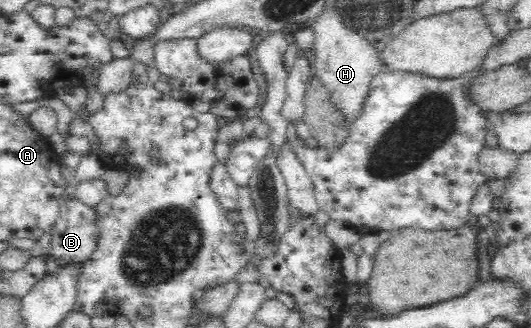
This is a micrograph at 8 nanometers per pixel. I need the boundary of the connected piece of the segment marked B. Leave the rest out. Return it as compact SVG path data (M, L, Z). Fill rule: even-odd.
M62 194L58 198L59 213L51 231L51 243L49 243L49 257L55 259L55 263L62 269L69 269L71 264L83 264L88 261L97 247L97 228L93 225L93 208L81 203L76 197L67 197Z

